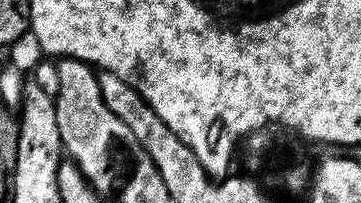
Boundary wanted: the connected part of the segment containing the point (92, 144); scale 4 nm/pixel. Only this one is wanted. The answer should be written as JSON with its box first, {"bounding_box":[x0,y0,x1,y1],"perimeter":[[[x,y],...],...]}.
{"bounding_box":[54,58,120,186],"perimeter":[[[61,58],[56,66],[59,89],[54,97],[54,105],[63,152],[71,156],[70,159],[81,170],[83,177],[86,178],[92,169],[92,181],[98,180],[101,186],[109,186],[111,182],[104,173],[106,164],[102,147],[104,139],[108,139],[108,133],[120,124],[120,119],[117,119],[104,103],[97,72],[91,66],[74,58]]]}

